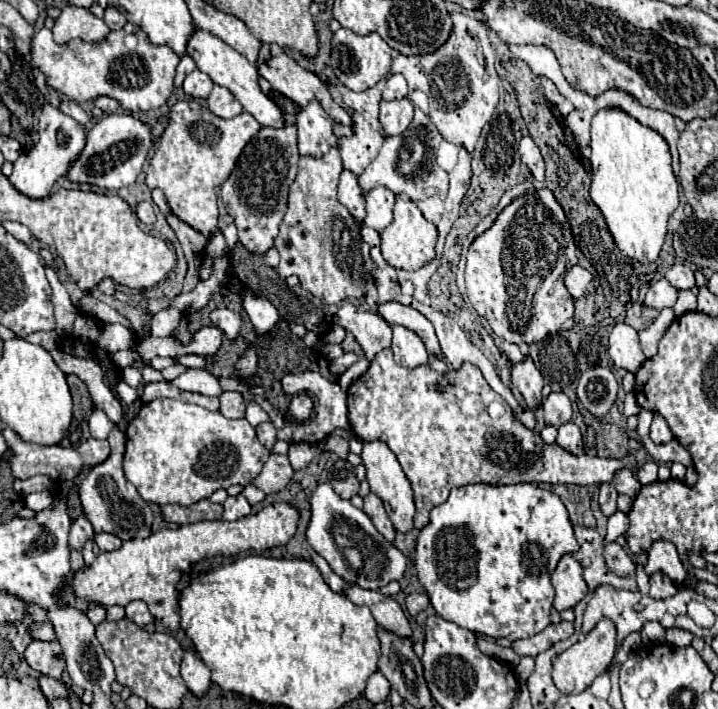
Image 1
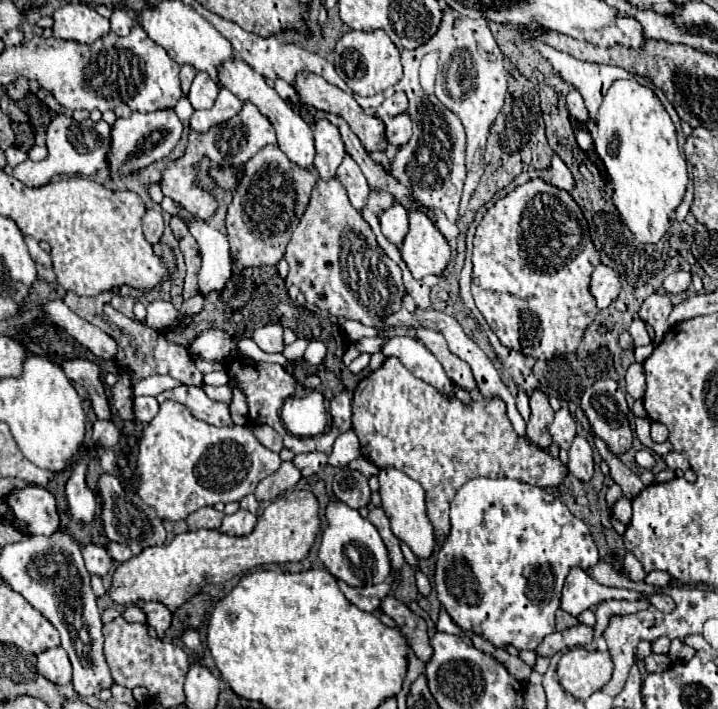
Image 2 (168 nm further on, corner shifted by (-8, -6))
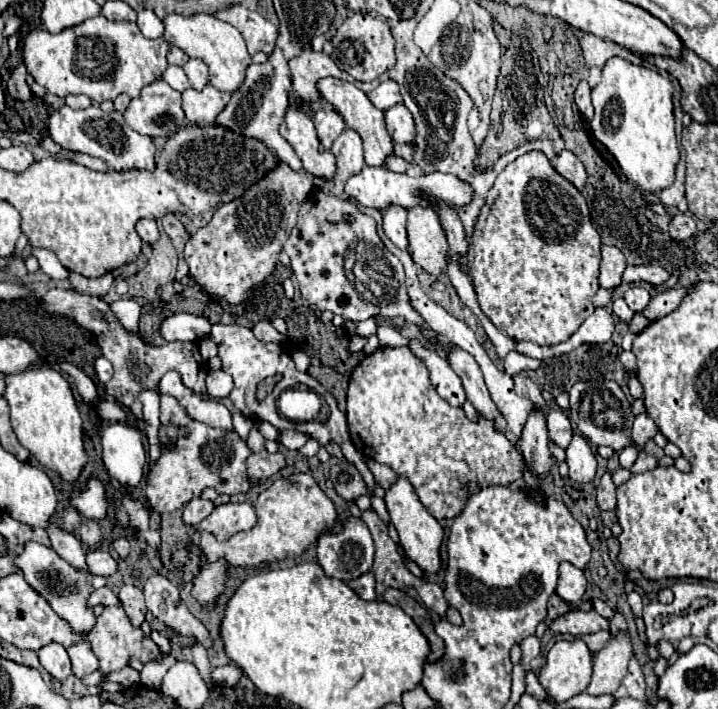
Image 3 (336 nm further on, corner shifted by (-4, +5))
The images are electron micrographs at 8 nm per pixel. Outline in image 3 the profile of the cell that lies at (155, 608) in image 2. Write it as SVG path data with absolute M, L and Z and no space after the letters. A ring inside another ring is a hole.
M162 574L150 576L144 584L144 596L146 608L174 632L198 640L204 648L212 646L210 632L198 618L188 612L186 604L180 600L176 584L172 584L168 578Z

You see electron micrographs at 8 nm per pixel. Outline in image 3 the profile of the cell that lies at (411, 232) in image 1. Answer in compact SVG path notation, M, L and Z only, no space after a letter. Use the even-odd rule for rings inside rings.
M422 206L408 210L408 242L412 260L426 272L440 274L446 270L448 242L438 212Z

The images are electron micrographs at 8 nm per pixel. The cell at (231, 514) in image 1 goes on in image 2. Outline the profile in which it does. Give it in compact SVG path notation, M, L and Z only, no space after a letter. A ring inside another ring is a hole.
M238 509L232 515L226 515L220 529L226 535L248 535L256 525L256 515L246 511L246 509Z

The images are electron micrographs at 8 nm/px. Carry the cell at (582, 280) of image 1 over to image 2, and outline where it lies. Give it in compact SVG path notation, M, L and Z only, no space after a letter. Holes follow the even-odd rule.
M600 263L594 269L594 273L592 273L590 293L596 299L596 307L598 309L606 309L620 293L620 279L618 279L618 275L610 267Z

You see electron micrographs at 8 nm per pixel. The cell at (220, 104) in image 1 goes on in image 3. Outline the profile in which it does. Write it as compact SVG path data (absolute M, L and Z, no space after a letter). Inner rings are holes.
M206 84L202 90L194 90L194 88L184 90L182 98L184 98L182 108L184 108L186 118L192 124L206 126L206 124L212 124L216 116L224 110L224 106L230 100L230 94L220 92L214 86Z

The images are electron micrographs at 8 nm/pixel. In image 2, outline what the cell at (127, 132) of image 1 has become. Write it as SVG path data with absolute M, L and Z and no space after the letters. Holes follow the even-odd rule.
M162 109L156 113L132 113L126 119L116 119L110 131L110 155L108 155L108 171L112 181L120 181L122 177L136 175L144 167L154 161L170 155L182 135L182 121L176 117L172 109Z

